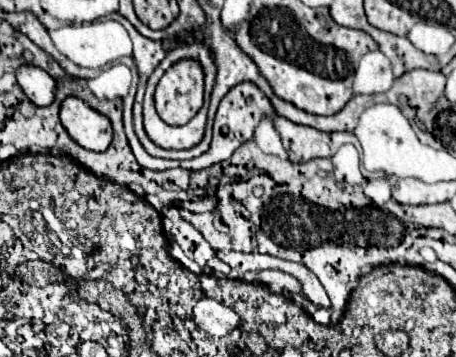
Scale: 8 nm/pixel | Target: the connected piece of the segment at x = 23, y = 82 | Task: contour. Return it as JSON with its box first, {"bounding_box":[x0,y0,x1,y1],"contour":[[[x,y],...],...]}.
{"bounding_box":[16,65,56,107],"contour":[[[34,65],[18,67],[16,83],[24,91],[24,95],[38,107],[50,105],[52,99],[54,99],[56,81],[40,67],[34,67]]]}

